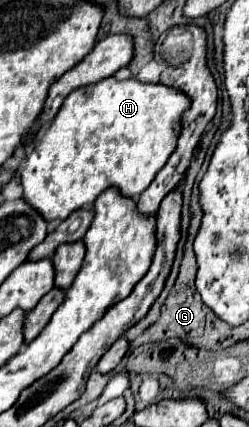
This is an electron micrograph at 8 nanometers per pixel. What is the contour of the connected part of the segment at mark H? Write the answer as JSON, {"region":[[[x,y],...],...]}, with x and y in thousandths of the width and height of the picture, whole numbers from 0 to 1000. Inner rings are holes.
{"region":[[[446,178],[390,197],[309,206],[261,230],[213,290],[141,337],[141,351],[84,393],[92,468],[189,520],[221,520],[261,515],[301,492],[365,487],[382,464],[430,440],[470,440],[486,459],[550,464],[598,440],[631,403],[679,375],[679,361],[695,361],[727,309],[727,272],[759,253],[759,239],[767,234],[719,211],[655,197],[574,197],[542,183],[462,187]],[[341,215],[365,215],[365,230],[341,230]]]}

